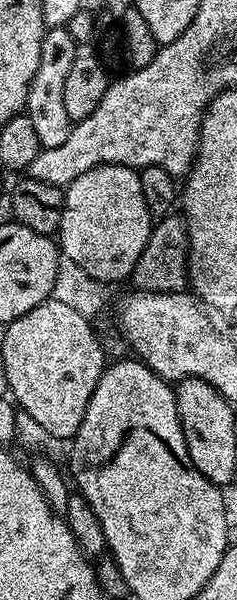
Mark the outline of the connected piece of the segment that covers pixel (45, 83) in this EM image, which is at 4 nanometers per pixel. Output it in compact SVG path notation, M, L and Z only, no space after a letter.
M67 27L47 28L42 35L40 66L36 66L36 78L32 78L32 86L28 86L24 114L32 118L36 138L40 138L43 148L68 142L72 121L68 118L68 110L64 106L64 82L68 78L68 70L72 70L72 61L76 58L78 46L79 43L73 40Z

